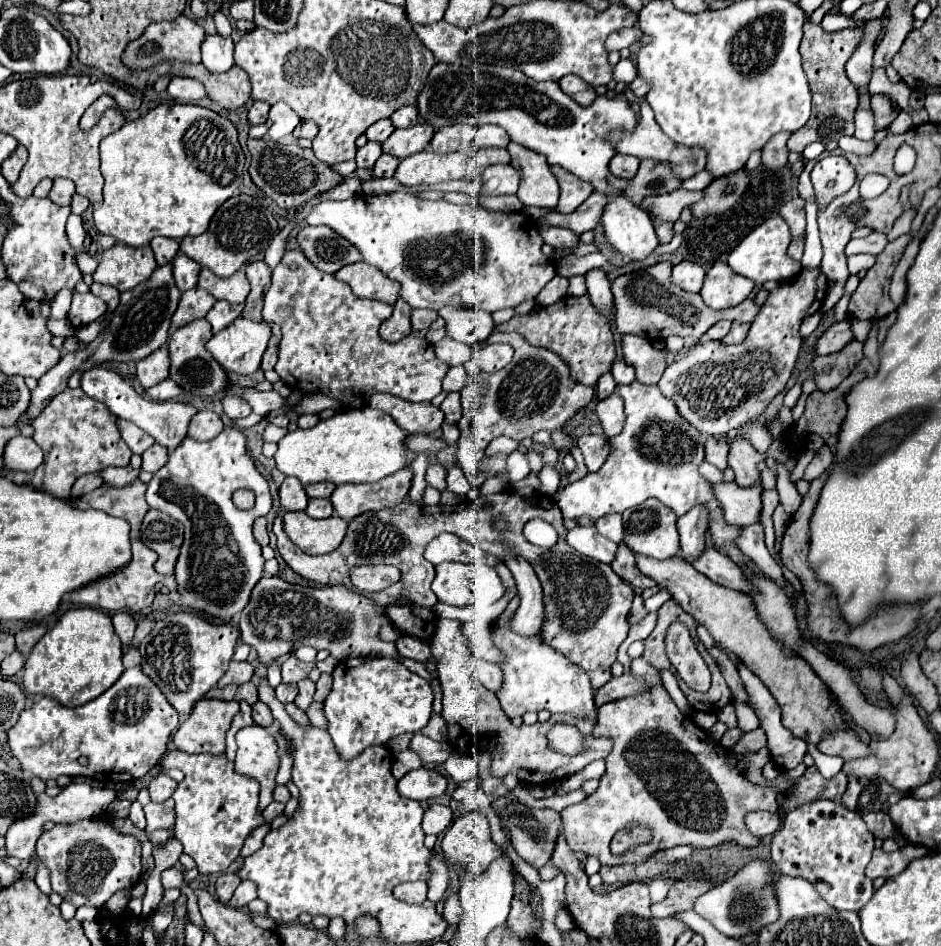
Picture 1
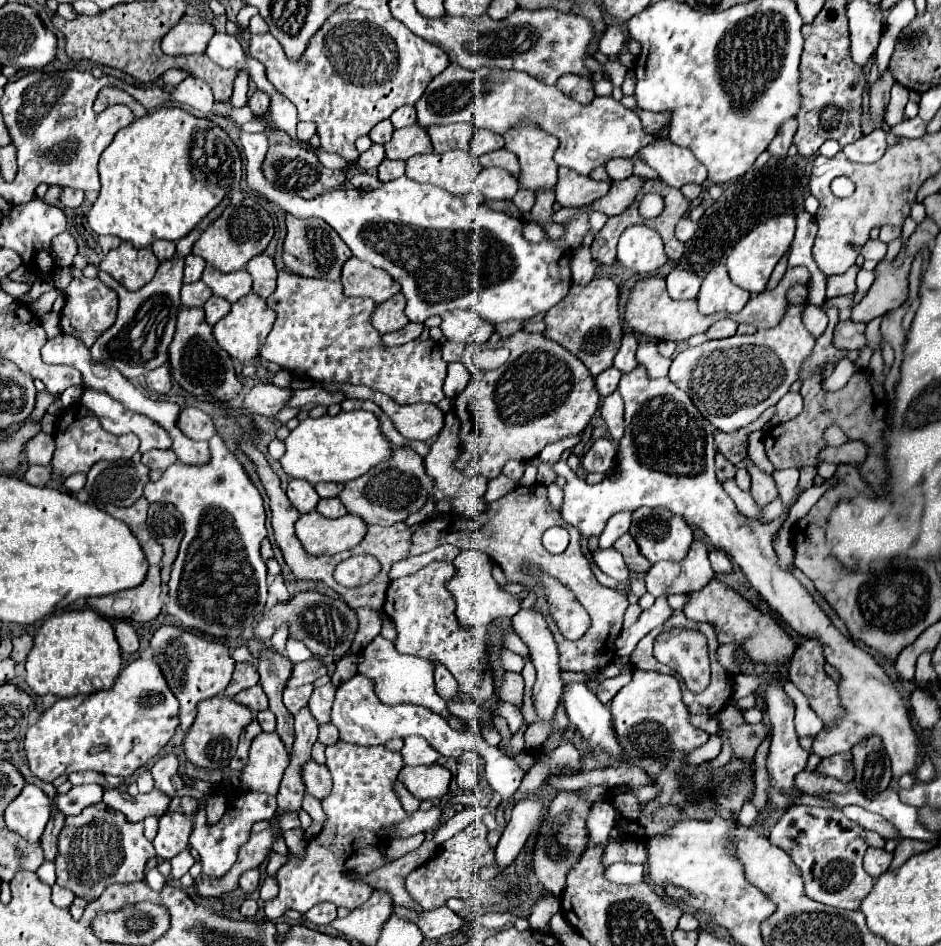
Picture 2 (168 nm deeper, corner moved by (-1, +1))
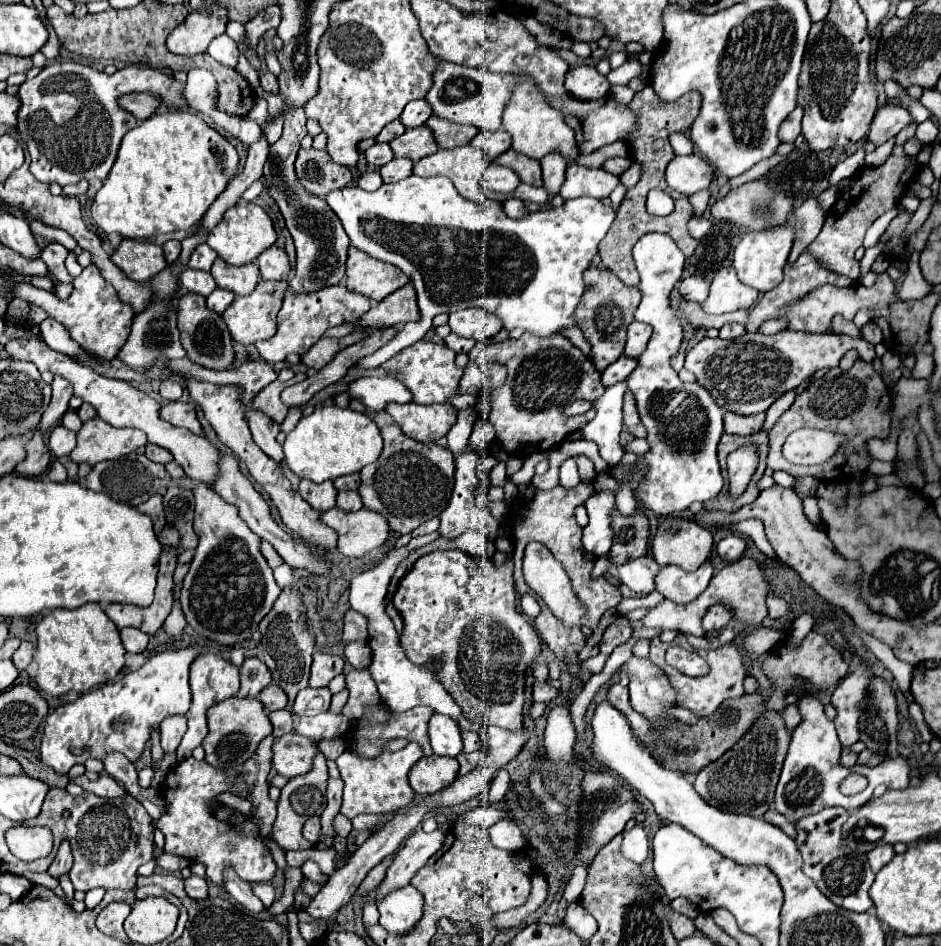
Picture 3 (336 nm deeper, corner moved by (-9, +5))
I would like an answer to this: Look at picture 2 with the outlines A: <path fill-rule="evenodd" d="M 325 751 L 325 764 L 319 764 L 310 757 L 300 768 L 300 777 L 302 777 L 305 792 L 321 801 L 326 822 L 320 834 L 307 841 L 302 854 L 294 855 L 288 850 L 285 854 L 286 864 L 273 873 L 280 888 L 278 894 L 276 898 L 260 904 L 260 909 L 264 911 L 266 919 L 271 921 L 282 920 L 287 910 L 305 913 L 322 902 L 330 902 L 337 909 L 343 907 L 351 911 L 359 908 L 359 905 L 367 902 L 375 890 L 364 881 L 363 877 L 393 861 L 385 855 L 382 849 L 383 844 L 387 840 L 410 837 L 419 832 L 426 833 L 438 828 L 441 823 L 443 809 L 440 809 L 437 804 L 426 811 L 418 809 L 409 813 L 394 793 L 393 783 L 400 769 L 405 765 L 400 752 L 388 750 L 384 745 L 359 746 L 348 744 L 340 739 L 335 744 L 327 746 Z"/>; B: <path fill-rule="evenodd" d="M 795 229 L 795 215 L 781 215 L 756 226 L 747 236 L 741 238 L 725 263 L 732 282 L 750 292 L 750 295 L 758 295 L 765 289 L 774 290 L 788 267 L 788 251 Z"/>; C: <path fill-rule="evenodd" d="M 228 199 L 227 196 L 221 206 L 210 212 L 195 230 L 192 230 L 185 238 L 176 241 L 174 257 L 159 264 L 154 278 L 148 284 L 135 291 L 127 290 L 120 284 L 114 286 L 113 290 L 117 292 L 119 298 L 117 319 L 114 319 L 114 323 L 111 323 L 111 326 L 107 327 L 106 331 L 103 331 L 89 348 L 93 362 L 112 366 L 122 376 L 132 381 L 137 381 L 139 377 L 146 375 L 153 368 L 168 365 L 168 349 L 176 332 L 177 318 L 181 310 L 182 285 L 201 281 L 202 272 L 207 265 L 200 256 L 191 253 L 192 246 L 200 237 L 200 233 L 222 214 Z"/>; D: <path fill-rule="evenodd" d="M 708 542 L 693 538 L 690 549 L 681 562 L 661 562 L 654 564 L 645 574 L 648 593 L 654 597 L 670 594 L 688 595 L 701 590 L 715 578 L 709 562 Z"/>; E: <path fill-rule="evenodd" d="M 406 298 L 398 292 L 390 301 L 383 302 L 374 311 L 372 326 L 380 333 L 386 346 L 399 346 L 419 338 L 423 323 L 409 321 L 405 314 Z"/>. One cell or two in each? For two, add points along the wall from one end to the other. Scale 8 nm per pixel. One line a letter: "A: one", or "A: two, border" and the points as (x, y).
A: two, border (325, 763), (331, 782), (329, 791), (320, 800)
B: two, border (787, 254), (773, 267), (765, 285), (766, 288)
C: two, border (190, 252), (184, 258), (182, 269), (183, 283)
D: one
E: two, border (408, 320), (401, 328), (381, 335)

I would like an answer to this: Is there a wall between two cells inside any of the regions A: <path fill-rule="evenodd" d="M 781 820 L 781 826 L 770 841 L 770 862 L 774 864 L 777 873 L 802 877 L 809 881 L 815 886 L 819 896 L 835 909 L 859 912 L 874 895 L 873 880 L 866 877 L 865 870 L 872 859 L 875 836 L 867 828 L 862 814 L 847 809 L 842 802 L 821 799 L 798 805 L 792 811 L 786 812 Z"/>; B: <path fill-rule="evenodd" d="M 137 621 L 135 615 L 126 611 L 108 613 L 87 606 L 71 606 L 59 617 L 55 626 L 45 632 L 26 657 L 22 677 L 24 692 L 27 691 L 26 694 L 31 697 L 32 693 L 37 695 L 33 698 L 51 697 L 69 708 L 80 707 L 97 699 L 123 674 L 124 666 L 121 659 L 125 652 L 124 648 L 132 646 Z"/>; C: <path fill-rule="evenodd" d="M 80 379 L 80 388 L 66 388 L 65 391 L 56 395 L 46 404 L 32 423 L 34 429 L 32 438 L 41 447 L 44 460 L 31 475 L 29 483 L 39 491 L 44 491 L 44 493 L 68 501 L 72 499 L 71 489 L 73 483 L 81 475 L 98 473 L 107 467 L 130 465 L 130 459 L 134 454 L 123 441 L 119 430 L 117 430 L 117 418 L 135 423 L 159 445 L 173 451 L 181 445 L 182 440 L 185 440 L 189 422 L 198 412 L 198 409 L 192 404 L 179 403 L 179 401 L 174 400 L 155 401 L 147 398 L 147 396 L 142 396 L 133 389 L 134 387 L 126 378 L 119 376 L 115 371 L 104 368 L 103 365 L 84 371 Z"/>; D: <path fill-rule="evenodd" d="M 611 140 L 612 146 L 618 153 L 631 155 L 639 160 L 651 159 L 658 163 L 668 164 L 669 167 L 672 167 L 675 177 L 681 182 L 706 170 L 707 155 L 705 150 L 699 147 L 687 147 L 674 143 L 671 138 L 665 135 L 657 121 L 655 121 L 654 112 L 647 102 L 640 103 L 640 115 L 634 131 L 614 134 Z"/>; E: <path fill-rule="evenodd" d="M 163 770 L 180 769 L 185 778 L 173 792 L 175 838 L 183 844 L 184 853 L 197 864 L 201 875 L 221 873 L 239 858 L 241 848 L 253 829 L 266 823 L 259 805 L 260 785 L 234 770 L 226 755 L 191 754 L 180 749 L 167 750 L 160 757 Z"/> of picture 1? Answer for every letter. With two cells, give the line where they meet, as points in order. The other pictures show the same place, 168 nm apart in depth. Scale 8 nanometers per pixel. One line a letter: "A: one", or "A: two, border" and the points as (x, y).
A: one
B: two, border (111, 613), (111, 624), (114, 633), (124, 647)
C: two, border (80, 387), (87, 395), (102, 402), (116, 418)
D: one
E: one

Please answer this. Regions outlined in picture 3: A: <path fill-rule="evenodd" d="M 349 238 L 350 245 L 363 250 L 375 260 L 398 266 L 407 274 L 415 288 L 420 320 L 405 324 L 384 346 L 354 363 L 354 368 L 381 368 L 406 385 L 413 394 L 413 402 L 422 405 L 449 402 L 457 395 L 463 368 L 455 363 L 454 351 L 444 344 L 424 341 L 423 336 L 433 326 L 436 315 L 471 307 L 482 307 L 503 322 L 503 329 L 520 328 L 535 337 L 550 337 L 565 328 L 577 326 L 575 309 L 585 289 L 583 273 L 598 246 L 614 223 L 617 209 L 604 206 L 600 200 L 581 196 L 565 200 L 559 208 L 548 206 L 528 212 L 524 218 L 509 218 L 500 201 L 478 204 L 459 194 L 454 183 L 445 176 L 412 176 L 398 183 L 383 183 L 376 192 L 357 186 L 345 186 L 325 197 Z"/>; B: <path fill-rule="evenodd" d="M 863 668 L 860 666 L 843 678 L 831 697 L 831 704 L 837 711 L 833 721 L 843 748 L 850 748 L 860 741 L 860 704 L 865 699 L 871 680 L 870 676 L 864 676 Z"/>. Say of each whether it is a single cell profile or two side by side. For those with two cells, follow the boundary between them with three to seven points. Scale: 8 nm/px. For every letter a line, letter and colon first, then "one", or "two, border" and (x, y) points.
A: two, border (422, 339), (408, 345), (379, 367)
B: one

